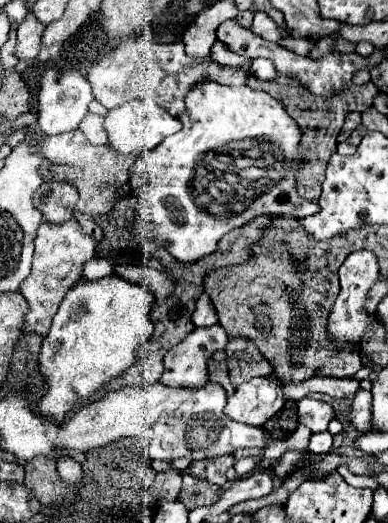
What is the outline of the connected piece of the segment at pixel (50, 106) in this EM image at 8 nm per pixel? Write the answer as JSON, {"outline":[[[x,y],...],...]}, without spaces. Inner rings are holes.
{"outline":[[[48,67],[40,79],[40,95],[38,95],[38,125],[42,133],[58,135],[66,131],[78,129],[80,121],[88,113],[88,105],[94,99],[90,81],[78,69],[64,67]]]}

